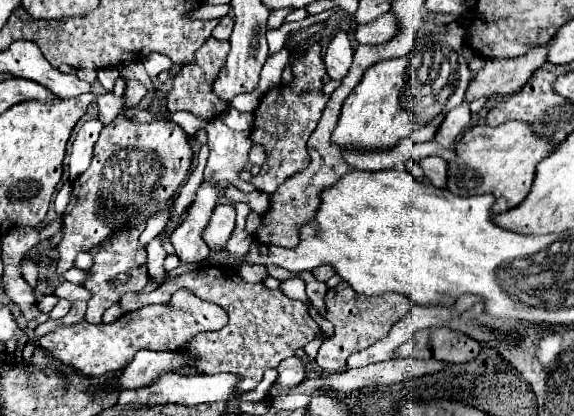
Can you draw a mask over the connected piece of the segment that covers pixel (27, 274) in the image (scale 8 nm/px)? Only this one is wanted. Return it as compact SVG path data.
M26 260L26 262L22 264L22 276L24 276L24 280L26 280L26 282L28 282L32 288L36 288L38 285L38 280L36 280L36 272L38 272L36 262Z

